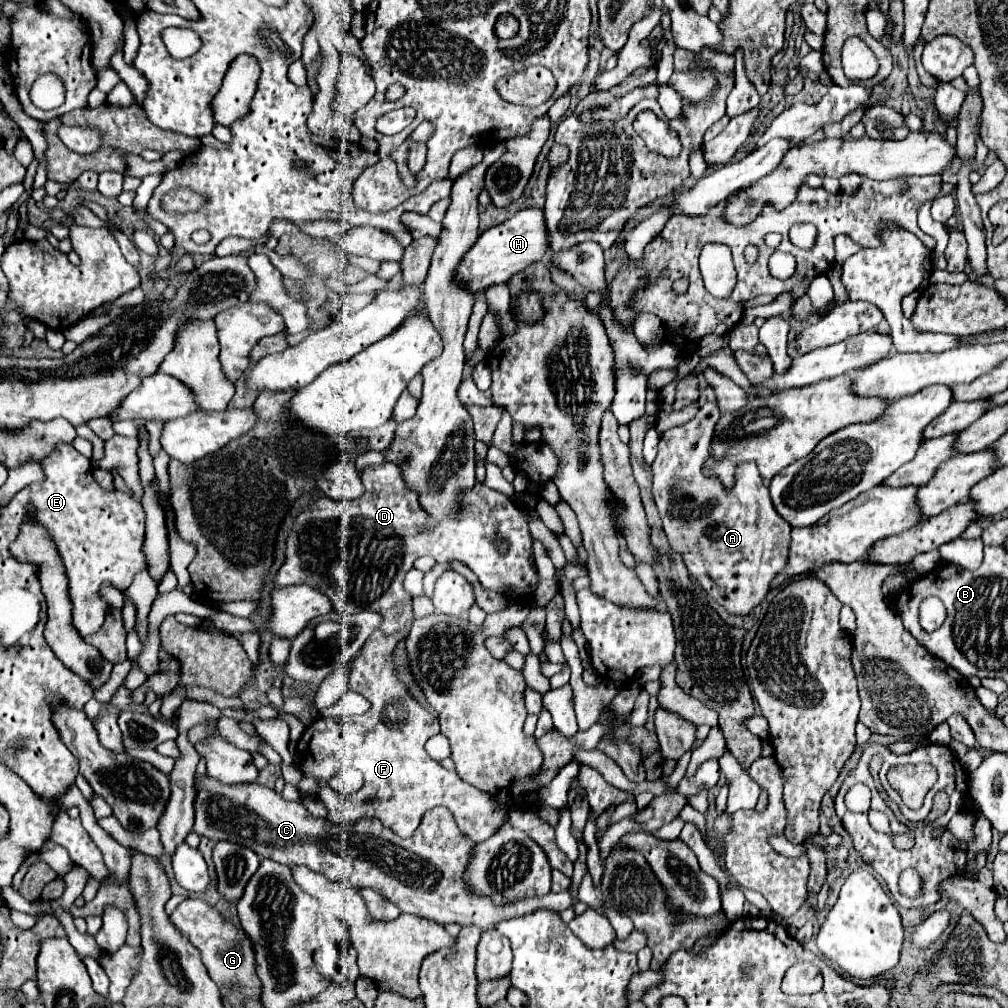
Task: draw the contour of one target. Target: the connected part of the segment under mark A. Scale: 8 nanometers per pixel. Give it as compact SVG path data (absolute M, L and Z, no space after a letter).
M707 401L699 413L685 425L665 431L659 439L657 459L653 461L653 499L659 507L663 519L663 531L669 539L673 551L677 551L689 575L721 605L725 611L737 617L749 615L757 605L761 605L771 591L773 577L785 569L789 561L789 533L791 525L773 509L769 497L769 487L757 471L755 461L745 461L737 467L737 477L731 489L725 489L717 477L705 477L703 467L709 461L709 443L713 443L713 427L719 421L719 407L713 401Z

